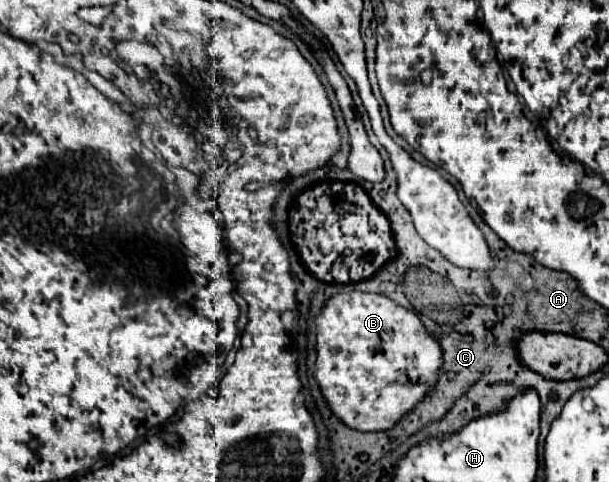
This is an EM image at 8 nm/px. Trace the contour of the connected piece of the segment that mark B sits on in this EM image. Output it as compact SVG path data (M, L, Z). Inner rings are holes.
M360 293L332 297L322 313L316 317L318 327L318 359L314 377L332 409L332 413L350 429L356 431L388 431L396 427L420 401L436 387L438 371L442 367L442 347L426 331L420 317L394 303L386 295Z

